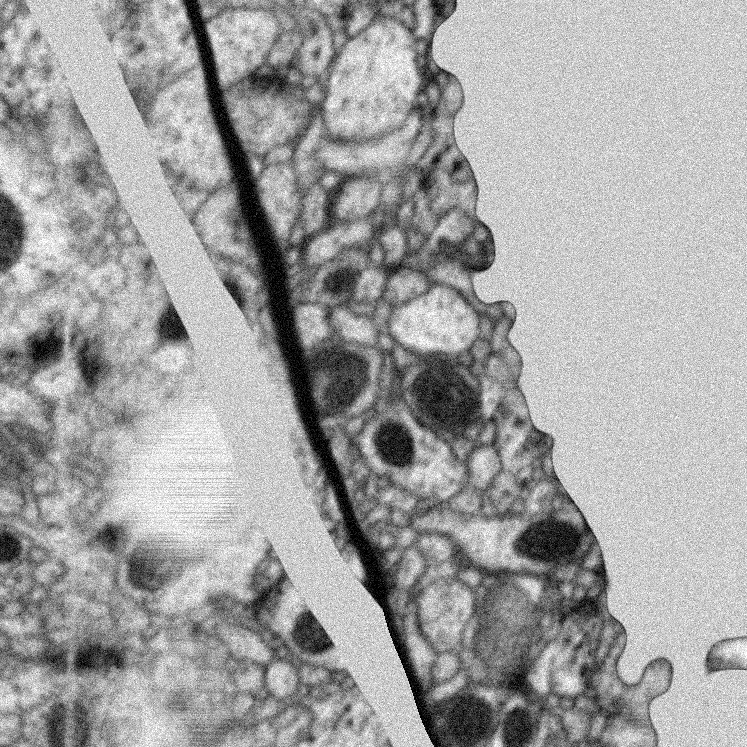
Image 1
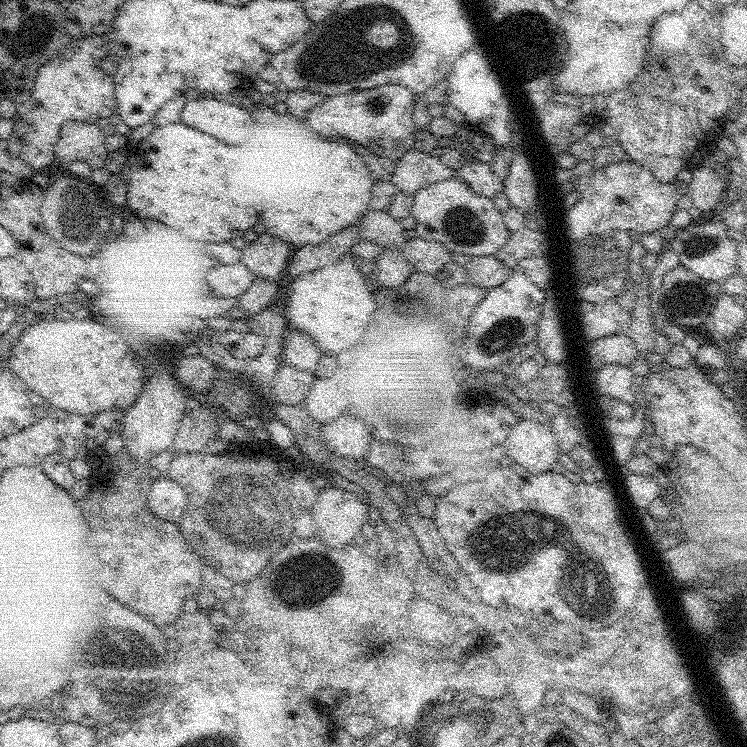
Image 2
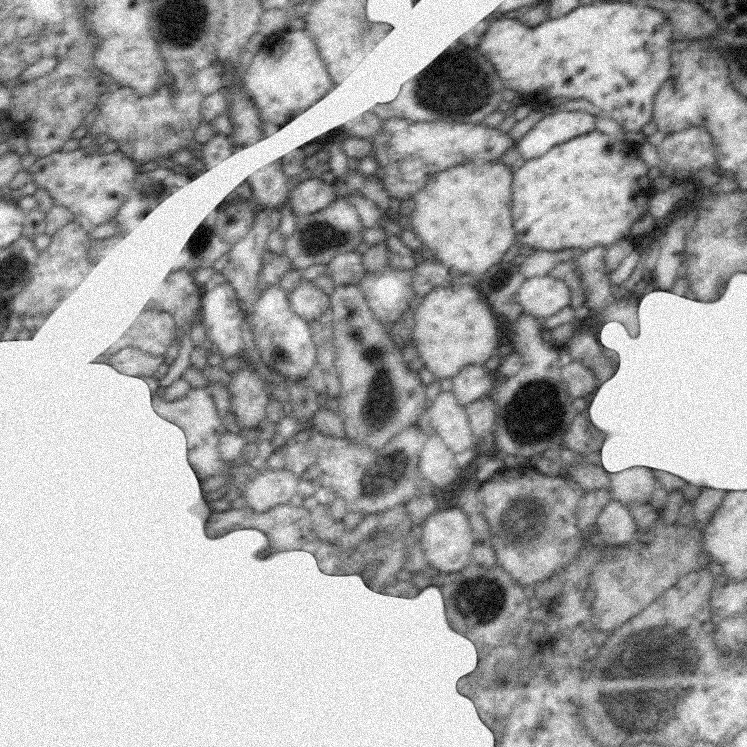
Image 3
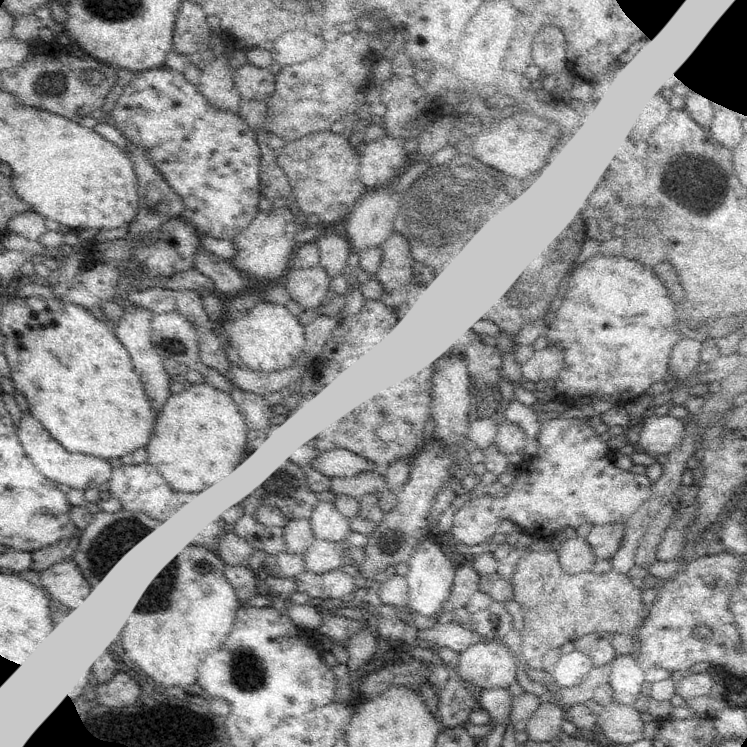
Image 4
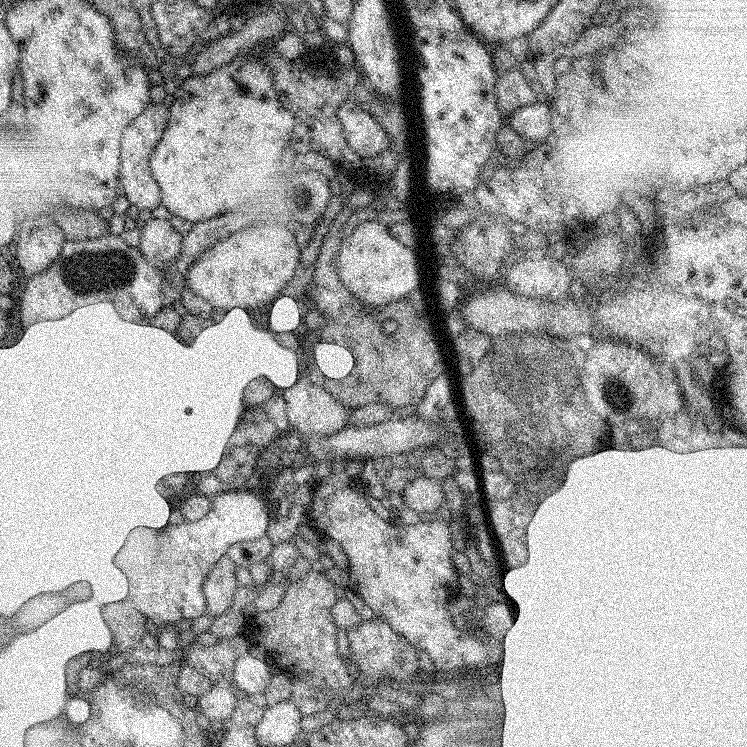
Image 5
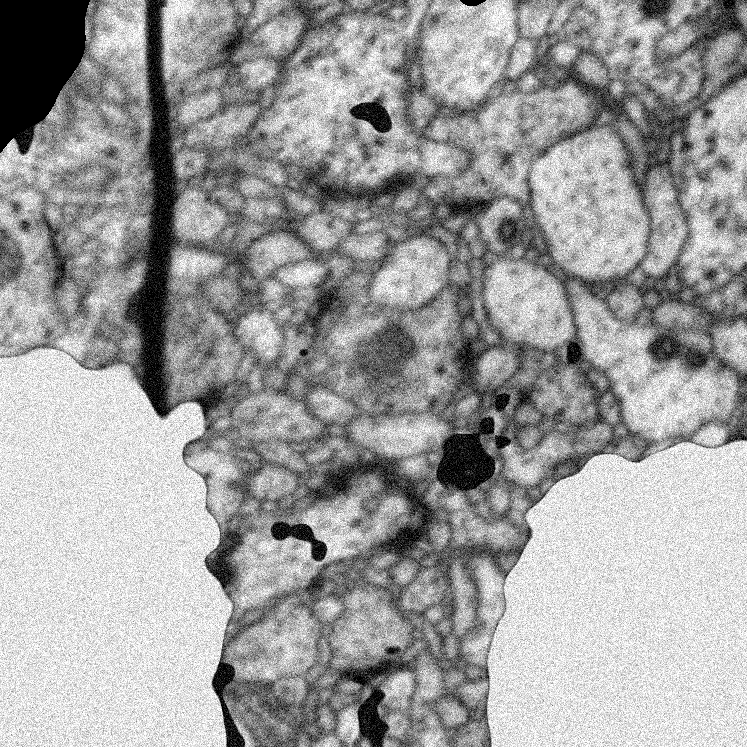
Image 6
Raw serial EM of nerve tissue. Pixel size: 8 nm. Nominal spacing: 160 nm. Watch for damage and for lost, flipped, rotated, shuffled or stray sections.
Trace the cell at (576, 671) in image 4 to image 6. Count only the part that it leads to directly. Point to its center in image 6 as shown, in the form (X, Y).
(398, 692)

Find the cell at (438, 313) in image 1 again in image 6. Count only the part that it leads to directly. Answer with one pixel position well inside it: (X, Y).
(415, 270)

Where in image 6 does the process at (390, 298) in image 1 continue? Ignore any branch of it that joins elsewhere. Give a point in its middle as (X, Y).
(311, 274)

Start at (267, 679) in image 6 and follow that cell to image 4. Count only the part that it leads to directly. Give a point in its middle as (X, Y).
(605, 541)

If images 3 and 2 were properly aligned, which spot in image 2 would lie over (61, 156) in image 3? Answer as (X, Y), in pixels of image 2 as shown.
(639, 181)

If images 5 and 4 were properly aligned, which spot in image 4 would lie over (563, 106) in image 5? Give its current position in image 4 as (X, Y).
(249, 37)

